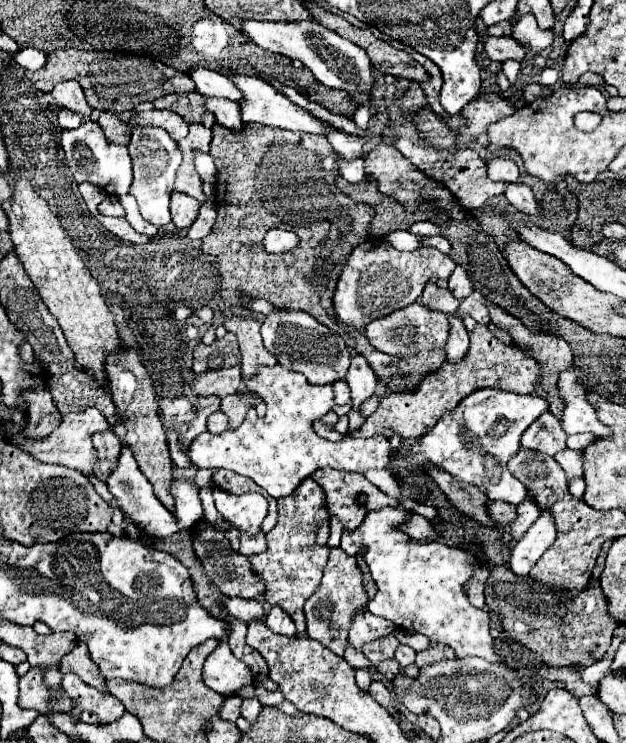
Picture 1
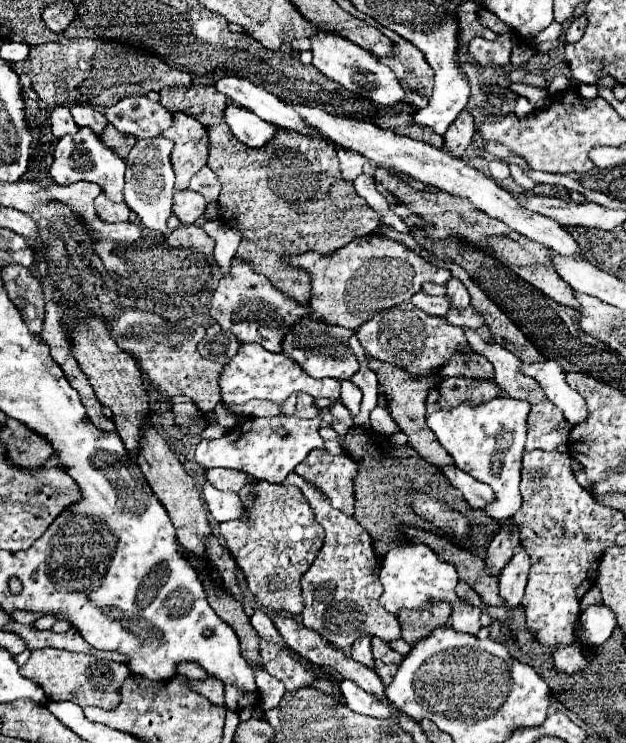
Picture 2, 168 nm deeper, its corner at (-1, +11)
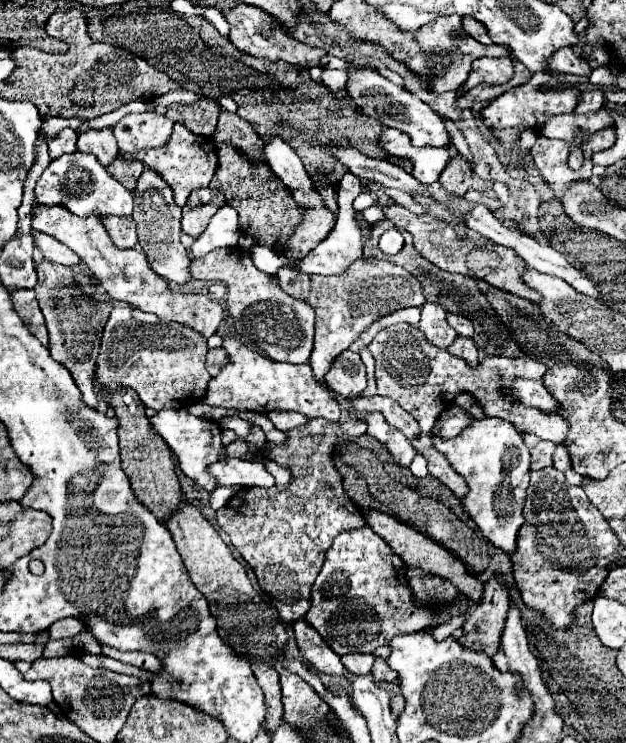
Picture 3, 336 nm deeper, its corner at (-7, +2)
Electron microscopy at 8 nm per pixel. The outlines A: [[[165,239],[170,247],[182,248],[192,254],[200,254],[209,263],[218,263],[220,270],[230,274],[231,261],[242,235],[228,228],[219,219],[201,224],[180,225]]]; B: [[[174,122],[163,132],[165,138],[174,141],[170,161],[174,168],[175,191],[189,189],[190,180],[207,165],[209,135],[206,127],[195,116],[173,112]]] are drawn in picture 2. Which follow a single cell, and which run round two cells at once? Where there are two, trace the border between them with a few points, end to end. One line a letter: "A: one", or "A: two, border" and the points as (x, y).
A: two, border (200, 224), (201, 228), (214, 242), (212, 250), (214, 261)
B: one

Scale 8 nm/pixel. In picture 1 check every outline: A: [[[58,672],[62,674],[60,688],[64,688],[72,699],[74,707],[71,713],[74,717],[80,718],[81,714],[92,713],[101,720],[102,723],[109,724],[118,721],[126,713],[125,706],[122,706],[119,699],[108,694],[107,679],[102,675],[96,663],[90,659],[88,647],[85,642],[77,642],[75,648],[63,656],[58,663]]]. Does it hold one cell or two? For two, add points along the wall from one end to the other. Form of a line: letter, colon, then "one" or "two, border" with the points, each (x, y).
A: two, border (62, 676), (66, 673), (74, 673), (87, 685), (107, 694)

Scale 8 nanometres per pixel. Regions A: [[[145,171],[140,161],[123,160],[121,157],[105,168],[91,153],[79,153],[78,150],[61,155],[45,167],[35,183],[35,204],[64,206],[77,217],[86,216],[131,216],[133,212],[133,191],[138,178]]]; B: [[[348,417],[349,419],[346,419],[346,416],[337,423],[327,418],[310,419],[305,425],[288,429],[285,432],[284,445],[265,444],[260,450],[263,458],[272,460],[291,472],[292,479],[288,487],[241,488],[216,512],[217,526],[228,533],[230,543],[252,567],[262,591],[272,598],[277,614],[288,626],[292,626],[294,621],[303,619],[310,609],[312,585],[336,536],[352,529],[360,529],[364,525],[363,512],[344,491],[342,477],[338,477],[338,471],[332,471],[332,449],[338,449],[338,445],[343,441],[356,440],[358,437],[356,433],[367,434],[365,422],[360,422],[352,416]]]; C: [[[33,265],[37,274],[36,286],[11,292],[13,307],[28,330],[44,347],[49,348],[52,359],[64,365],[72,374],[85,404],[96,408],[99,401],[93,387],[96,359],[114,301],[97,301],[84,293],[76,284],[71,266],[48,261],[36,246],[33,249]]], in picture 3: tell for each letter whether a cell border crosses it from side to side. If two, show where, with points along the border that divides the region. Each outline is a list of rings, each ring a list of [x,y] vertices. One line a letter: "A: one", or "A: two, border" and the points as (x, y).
A: two, border (107, 168), (106, 170), (113, 177), (132, 192)
B: one
C: two, border (33, 287), (35, 298), (44, 318), (48, 334), (48, 346)

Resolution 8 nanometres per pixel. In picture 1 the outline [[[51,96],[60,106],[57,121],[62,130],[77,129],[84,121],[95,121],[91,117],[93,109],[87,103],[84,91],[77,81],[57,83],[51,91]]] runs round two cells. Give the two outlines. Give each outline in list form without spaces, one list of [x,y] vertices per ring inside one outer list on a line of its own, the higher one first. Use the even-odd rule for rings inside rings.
[[[69,80],[57,83],[51,91],[51,96],[54,97],[60,108],[69,110],[73,114],[82,117],[83,122],[95,121],[91,117],[93,109],[87,103],[84,91],[77,81]]]
[[[60,108],[57,113],[58,127],[61,127],[62,130],[73,130],[77,129],[83,123],[83,118],[73,114],[69,110]]]

